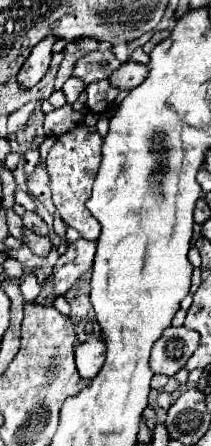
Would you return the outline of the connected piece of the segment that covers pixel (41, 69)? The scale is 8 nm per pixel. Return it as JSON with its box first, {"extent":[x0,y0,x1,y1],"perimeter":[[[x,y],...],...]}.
{"extent":[17,35,57,87],"perimeter":[[[49,35],[43,41],[39,41],[37,47],[33,47],[33,51],[29,53],[29,59],[25,59],[25,63],[17,75],[21,87],[37,85],[41,81],[41,77],[47,73],[49,61],[51,61],[51,47],[55,41],[57,41],[57,37]]]}

